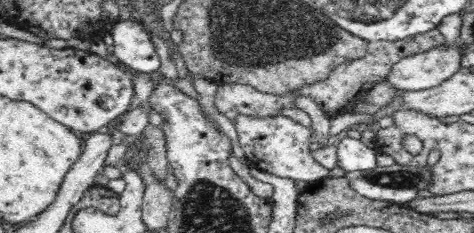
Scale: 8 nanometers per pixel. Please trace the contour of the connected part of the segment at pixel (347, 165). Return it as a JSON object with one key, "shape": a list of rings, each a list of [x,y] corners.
{"shape":[[[343,137],[336,146],[336,167],[344,171],[371,169],[375,167],[375,151],[359,139]]]}

